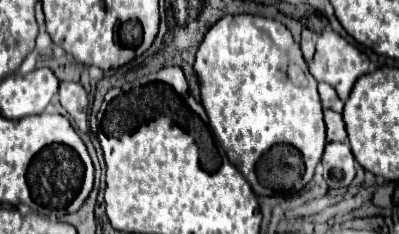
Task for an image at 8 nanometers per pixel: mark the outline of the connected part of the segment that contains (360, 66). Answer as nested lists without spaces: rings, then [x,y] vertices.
[[[325,30],[317,40],[317,52],[309,62],[309,72],[317,82],[331,84],[345,102],[359,76],[369,68],[369,58],[337,32]]]

